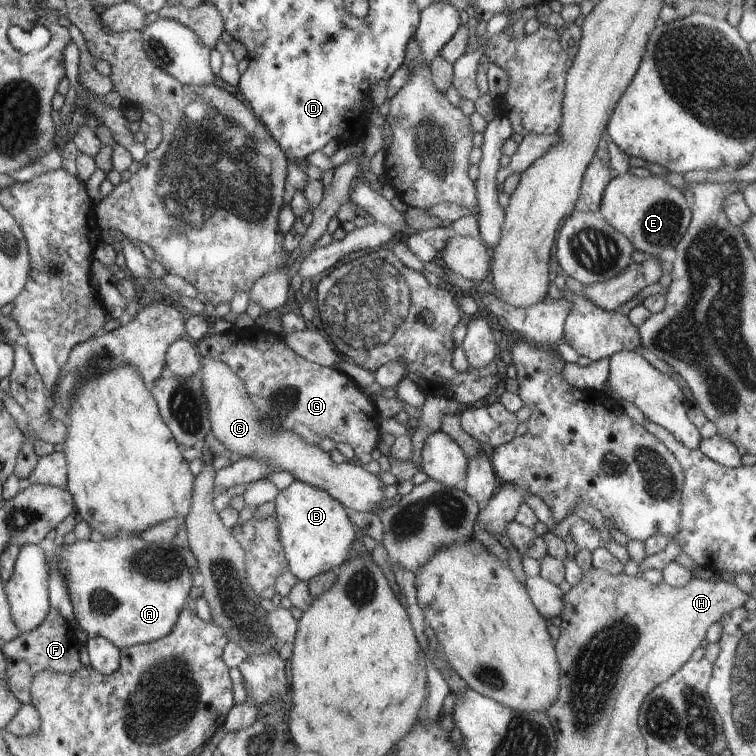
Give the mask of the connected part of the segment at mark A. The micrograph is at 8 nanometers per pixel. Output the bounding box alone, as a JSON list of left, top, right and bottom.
[50,536,198,649]

